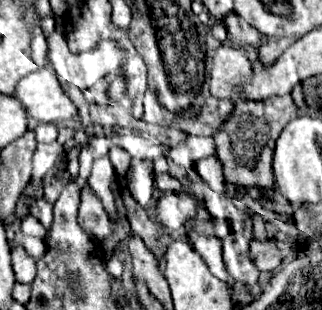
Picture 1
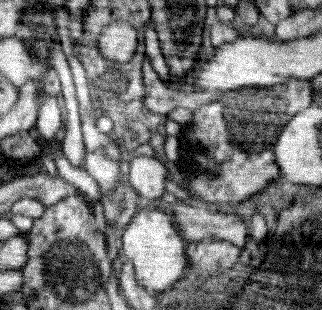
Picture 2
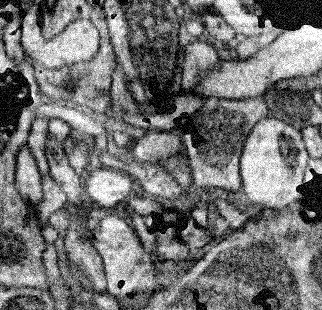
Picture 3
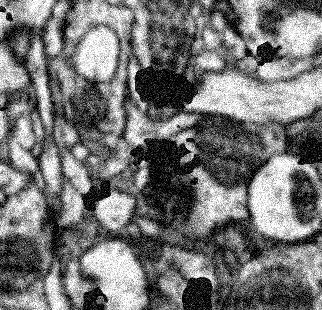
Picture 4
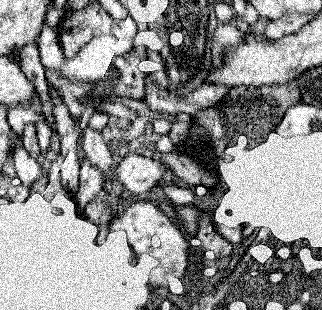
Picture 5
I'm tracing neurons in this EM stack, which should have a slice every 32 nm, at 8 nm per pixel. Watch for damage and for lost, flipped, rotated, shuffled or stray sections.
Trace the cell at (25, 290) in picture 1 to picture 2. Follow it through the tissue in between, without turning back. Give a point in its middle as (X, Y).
(10, 280)

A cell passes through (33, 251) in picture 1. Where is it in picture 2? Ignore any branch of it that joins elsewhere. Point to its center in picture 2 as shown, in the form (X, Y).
(24, 223)

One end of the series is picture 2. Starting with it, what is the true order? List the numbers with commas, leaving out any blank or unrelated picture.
2, 4, 5, 3, 1

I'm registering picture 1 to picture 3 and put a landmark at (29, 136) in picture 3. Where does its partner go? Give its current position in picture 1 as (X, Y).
(91, 172)

